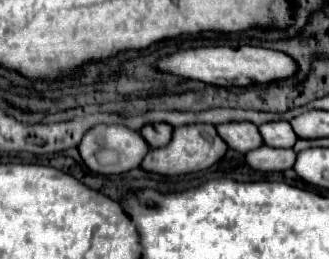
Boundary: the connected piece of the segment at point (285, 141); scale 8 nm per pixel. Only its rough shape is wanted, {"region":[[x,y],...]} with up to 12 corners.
{"region":[[285,120],[263,124],[259,132],[273,148],[293,148],[297,134]]}

